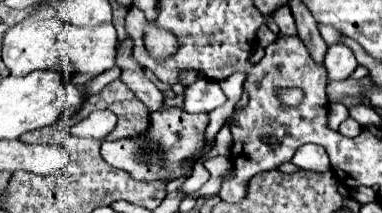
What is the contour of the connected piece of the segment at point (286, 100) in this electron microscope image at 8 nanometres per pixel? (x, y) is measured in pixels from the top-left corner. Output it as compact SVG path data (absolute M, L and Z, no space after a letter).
M276 88L276 96L282 104L296 108L296 104L300 104L304 100L304 90L300 90L300 88Z

